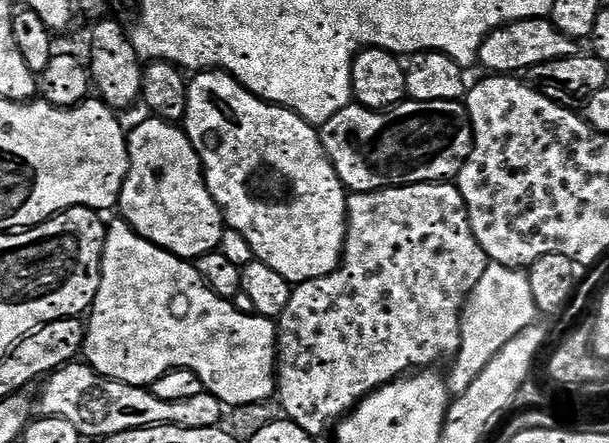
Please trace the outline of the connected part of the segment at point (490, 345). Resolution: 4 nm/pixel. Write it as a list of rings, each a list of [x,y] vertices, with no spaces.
[[[488,262],[481,281],[469,293],[467,304],[459,316],[459,352],[453,356],[451,372],[446,372],[447,390],[452,396],[459,396],[469,388],[487,364],[497,357],[501,349],[517,337],[525,328],[536,322],[540,314],[533,301],[533,289],[529,289],[527,271],[518,267],[506,267],[500,263]]]

